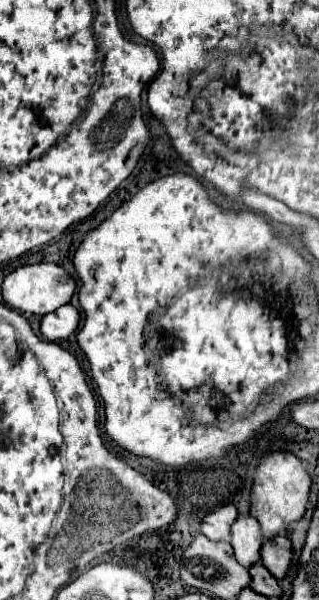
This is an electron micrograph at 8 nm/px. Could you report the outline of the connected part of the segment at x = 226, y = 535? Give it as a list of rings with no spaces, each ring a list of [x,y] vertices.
[[[228,503],[204,517],[202,533],[210,541],[230,541],[230,527],[236,519],[238,519],[238,509],[232,503]]]

